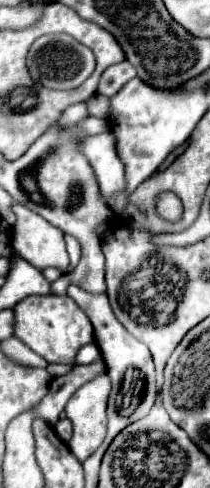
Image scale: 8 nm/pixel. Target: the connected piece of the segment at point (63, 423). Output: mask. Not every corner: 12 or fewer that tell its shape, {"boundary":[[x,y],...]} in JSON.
{"boundary":[[60,419],[54,426],[57,436],[71,439],[73,427],[69,419]]}

